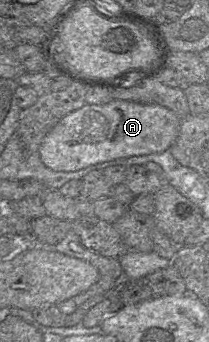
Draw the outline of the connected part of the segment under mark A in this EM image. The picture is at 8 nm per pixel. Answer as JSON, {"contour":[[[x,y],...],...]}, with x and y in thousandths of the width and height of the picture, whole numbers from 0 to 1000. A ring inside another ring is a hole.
{"contour":[[[541,289],[512,304],[407,304],[306,339],[211,401],[182,447],[215,485],[258,500],[368,500],[507,471],[708,453],[809,439],[842,409],[866,345],[813,319],[732,301]]]}

